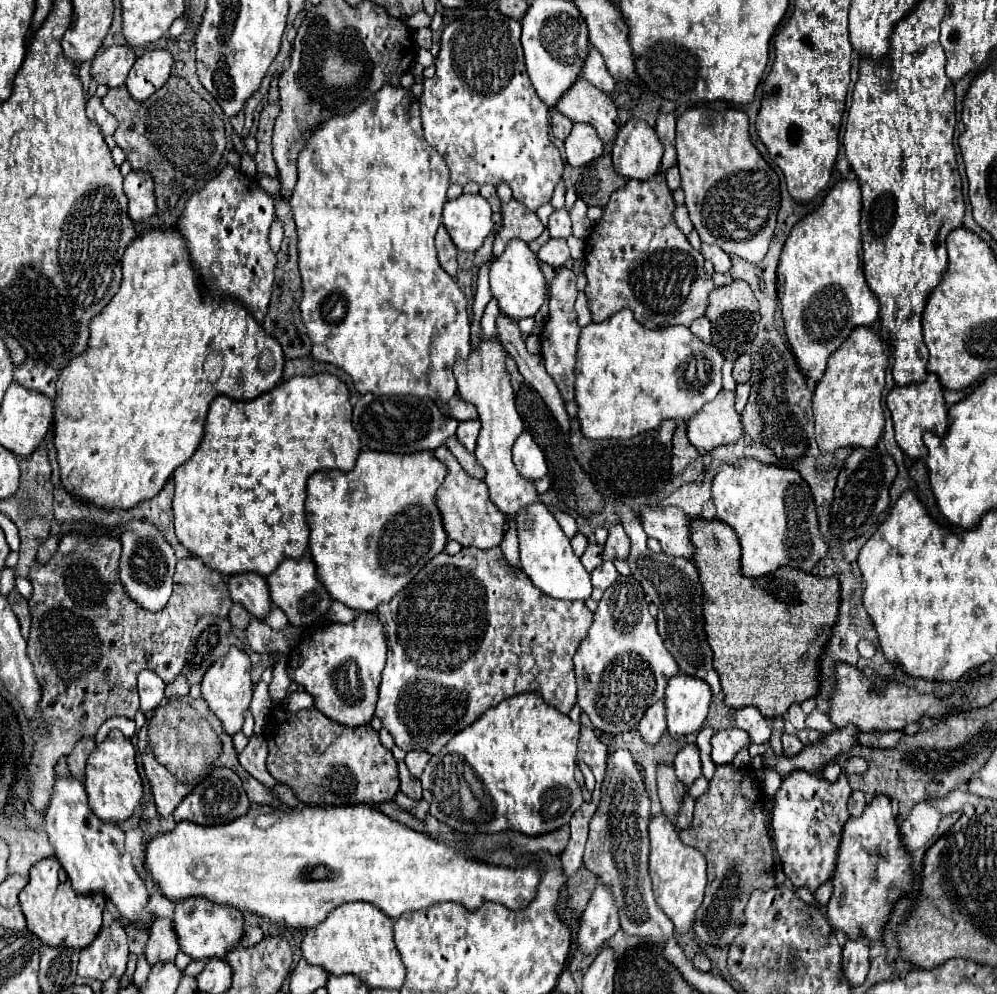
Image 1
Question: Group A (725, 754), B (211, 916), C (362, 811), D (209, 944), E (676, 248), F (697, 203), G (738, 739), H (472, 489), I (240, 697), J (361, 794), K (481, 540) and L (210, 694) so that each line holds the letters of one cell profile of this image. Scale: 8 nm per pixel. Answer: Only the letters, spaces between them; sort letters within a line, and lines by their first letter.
A G
B D
C
E
F
H K
I L
J

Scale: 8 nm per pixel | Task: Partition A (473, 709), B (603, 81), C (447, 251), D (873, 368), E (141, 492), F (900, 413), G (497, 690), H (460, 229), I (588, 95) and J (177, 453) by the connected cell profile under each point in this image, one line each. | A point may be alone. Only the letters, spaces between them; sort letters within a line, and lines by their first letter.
A G
B
C
D
E J
F
H
I

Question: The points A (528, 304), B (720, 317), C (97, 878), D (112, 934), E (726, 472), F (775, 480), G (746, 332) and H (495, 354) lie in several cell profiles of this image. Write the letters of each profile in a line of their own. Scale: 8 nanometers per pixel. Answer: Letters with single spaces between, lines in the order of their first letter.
A
B G
C
D
E F
H

